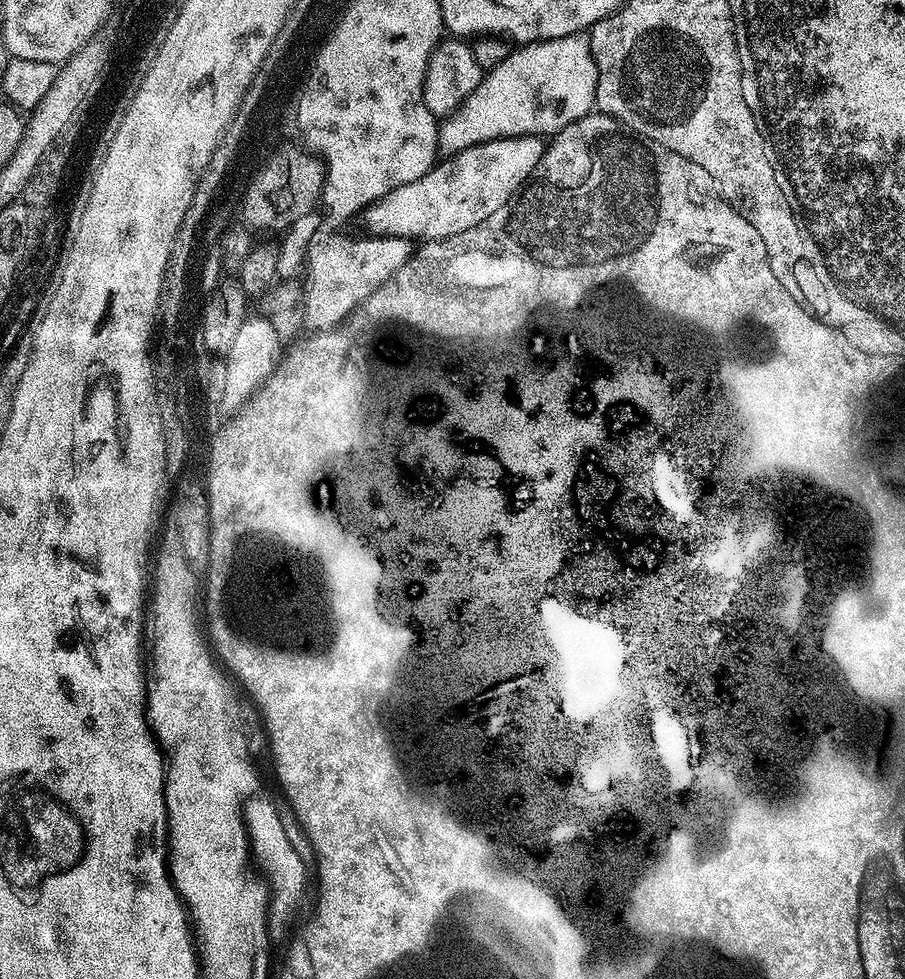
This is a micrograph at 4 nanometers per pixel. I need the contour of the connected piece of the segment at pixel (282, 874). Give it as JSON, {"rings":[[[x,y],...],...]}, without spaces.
{"rings":[[[253,796],[243,805],[244,827],[249,836],[249,849],[255,863],[269,880],[268,936],[276,942],[297,920],[305,915],[302,885],[309,883],[306,864],[292,844],[277,808],[266,798]]]}

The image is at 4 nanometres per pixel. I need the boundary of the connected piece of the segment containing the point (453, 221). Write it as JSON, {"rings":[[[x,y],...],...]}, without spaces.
{"rings":[[[503,136],[500,140],[488,140],[461,152],[453,152],[444,158],[448,160],[441,159],[433,164],[429,172],[422,174],[422,178],[406,182],[406,186],[398,186],[381,200],[369,205],[366,212],[369,231],[381,236],[403,236],[412,242],[444,240],[447,236],[462,234],[462,230],[470,230],[470,226],[486,222],[486,218],[490,218],[498,206],[506,206],[506,202],[528,181],[544,157],[545,147],[545,141],[539,136]]]}

